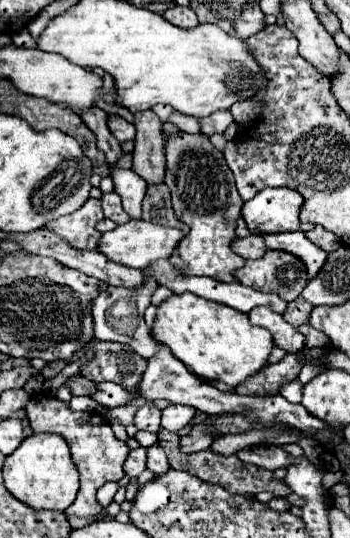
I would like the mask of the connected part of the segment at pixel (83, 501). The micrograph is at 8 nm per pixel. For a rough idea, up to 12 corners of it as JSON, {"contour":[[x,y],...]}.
{"contour":[[40,393],[34,433],[58,433],[80,473],[66,517],[102,513],[96,491],[124,477],[130,453],[110,423]]}

